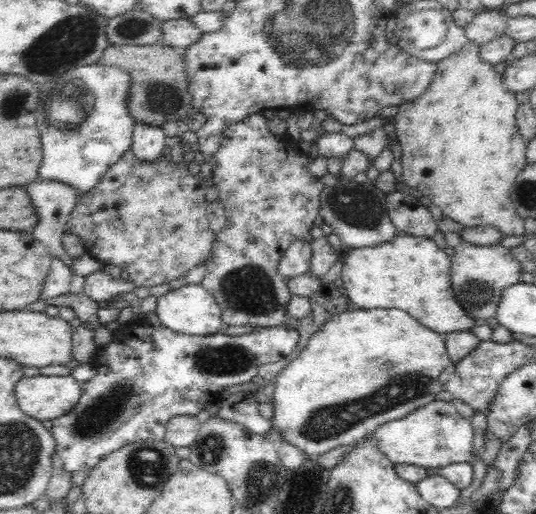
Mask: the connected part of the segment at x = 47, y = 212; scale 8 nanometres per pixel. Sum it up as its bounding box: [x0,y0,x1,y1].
[23,180,84,294]

